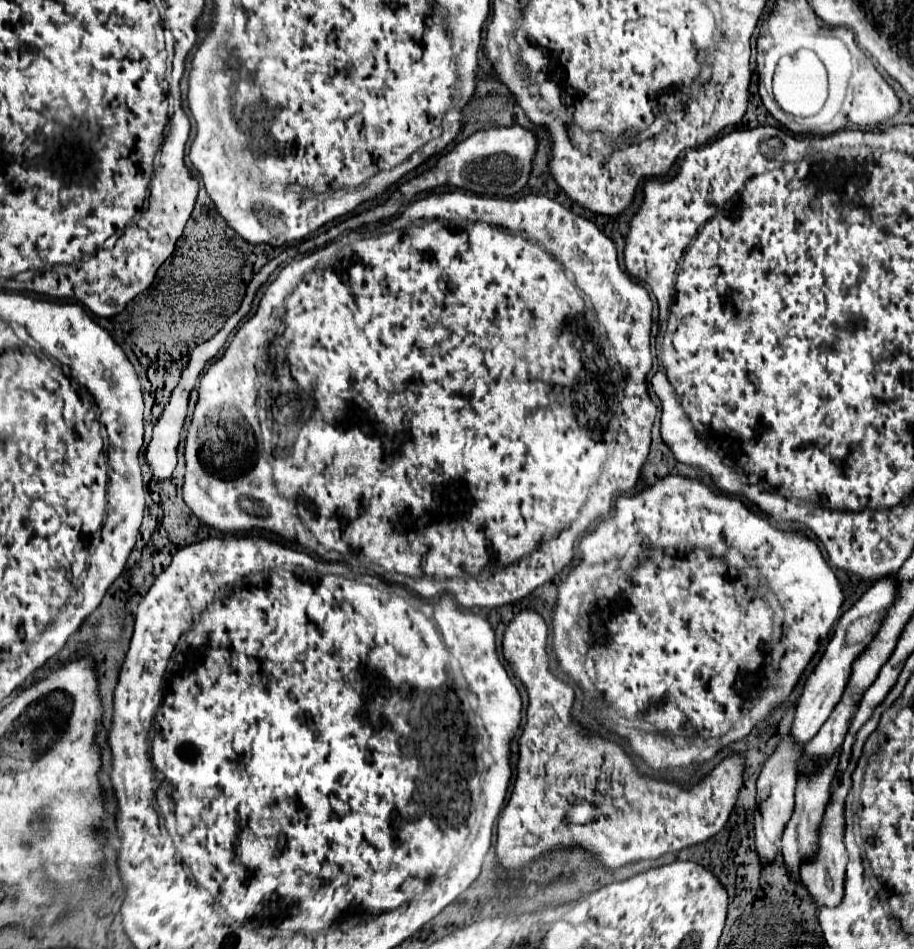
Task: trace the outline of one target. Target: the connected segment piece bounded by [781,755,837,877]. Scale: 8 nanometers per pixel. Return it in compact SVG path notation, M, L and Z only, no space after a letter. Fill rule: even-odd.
M833 755L833 759L829 761L829 767L825 767L825 771L817 775L817 779L797 779L795 809L789 819L789 825L785 825L785 835L781 839L781 851L783 851L785 865L797 877L799 877L799 863L817 851L817 827L825 811L825 805L829 801L829 783L833 783L833 771L837 771L837 755Z

